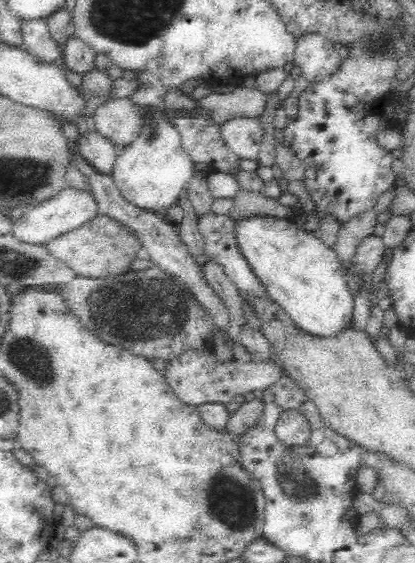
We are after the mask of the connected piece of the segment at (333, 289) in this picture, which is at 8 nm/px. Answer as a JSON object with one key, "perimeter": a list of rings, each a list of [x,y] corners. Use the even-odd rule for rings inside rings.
{"perimeter":[[[253,213],[232,218],[235,244],[244,261],[251,268],[265,294],[283,308],[283,311],[306,332],[318,336],[329,336],[352,323],[354,299],[347,288],[343,263],[337,253],[329,247],[316,231],[311,231],[295,222],[295,218],[278,217],[269,213]]]}

